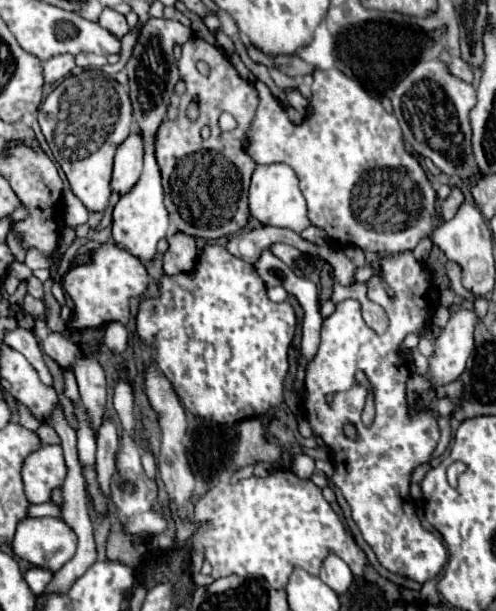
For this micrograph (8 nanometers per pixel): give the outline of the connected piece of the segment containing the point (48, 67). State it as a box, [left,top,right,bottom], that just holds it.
[43,53,75,83]

